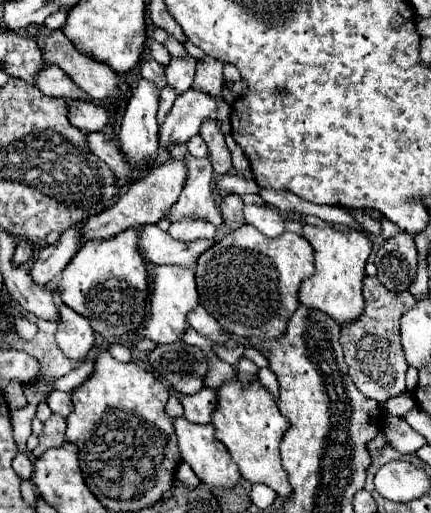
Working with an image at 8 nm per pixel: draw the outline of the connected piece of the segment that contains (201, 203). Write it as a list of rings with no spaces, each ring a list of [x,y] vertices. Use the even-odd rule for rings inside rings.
[[[177,144],[177,146],[169,148],[169,152],[175,154],[177,158],[185,158],[187,166],[189,166],[187,184],[185,184],[177,204],[173,204],[173,208],[169,210],[169,220],[175,222],[183,216],[197,216],[197,218],[205,218],[205,220],[213,222],[215,226],[221,226],[223,216],[215,208],[215,202],[211,198],[211,178],[213,178],[211,160],[193,158],[187,152],[185,144]]]

